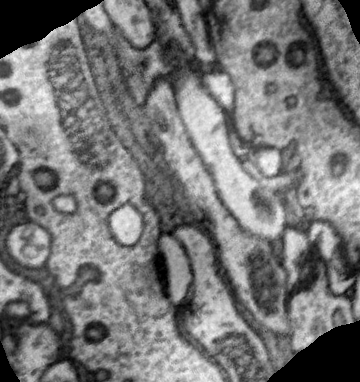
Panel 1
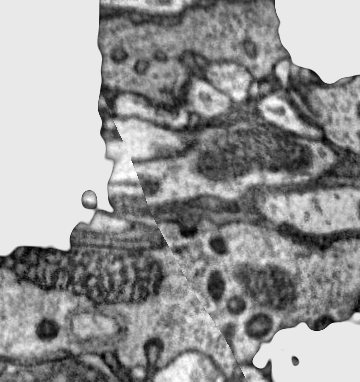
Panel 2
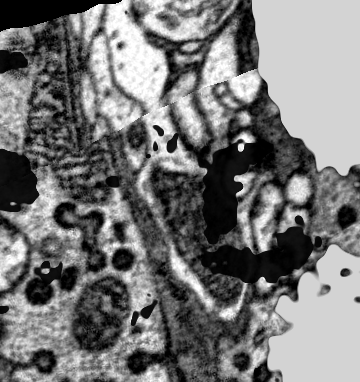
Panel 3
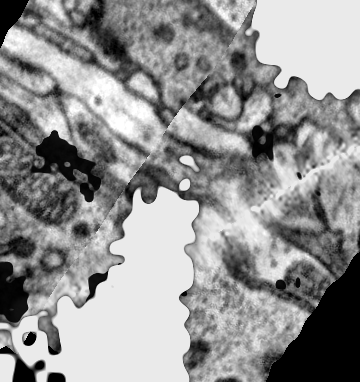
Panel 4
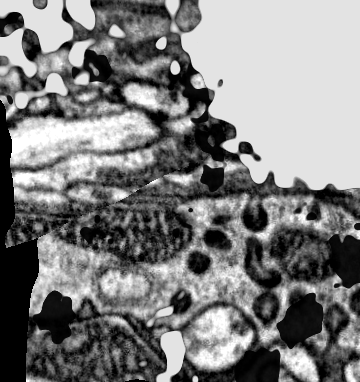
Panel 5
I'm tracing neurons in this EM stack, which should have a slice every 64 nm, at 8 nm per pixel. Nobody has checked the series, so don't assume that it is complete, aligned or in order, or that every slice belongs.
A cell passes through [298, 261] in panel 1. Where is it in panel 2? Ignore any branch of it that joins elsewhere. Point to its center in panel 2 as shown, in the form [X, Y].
[275, 109]

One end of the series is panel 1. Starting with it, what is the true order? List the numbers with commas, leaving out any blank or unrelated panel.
1, 4, 2, 5, 3

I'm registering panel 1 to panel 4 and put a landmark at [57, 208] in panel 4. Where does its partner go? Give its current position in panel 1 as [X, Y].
[94, 162]

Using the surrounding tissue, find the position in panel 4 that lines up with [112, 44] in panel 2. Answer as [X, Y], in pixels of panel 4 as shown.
[172, 27]

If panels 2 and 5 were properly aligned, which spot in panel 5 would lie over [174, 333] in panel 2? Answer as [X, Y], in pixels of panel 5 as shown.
[201, 286]

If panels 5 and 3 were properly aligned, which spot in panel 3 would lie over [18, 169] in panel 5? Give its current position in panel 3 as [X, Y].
[108, 53]

